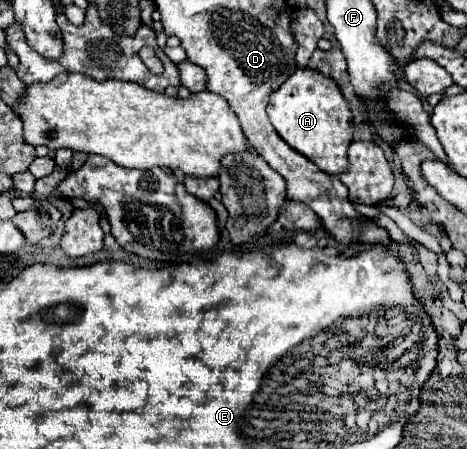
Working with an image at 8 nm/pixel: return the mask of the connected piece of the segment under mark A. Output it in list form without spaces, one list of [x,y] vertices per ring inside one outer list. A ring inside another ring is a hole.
[[[297,69],[273,95],[267,115],[277,133],[301,155],[319,165],[329,175],[347,171],[347,147],[353,141],[353,115],[339,85],[315,69]]]

